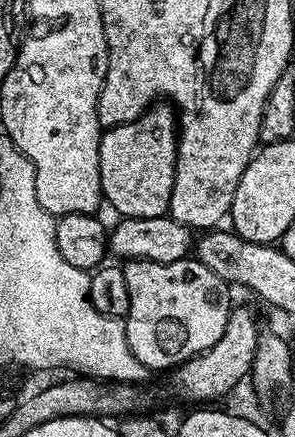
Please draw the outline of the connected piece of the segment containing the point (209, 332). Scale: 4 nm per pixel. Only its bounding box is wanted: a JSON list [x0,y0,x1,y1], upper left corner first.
[123,256,233,372]

